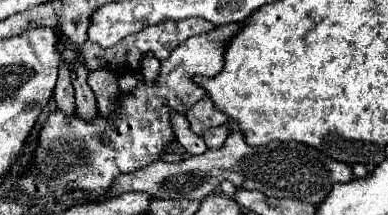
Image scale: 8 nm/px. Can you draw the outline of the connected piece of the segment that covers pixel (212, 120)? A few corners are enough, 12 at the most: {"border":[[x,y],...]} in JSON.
{"border":[[203,97],[187,113],[191,129],[219,127],[227,117],[215,109],[211,97]]}

